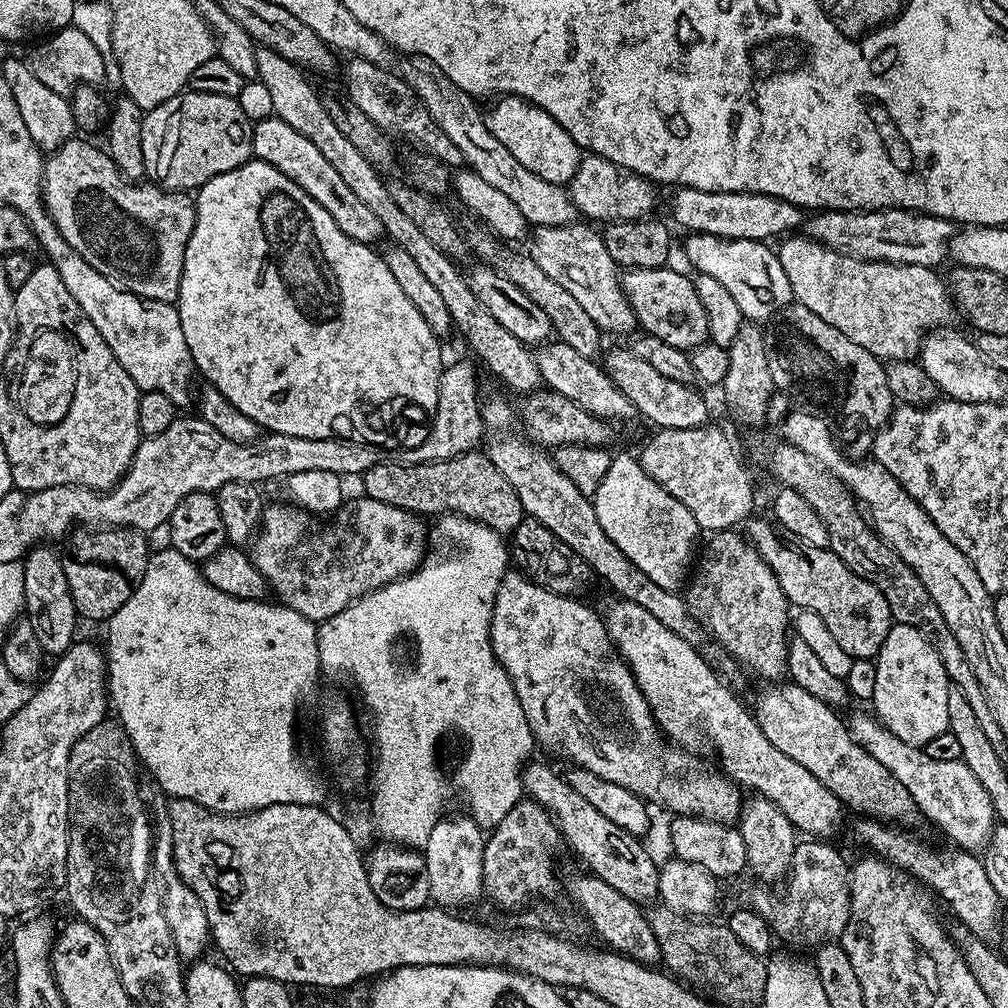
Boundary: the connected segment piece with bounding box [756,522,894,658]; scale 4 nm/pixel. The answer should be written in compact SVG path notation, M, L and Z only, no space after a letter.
M766 522L759 524L756 549L775 575L789 603L797 609L818 614L842 650L853 658L877 657L894 623L889 603L882 592L850 570L831 549L812 548L808 558L782 544L774 532L775 527L771 526Z

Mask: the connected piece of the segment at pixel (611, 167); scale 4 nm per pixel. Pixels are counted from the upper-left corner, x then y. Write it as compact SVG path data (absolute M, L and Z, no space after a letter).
M585 155L568 183L569 200L581 214L600 220L638 220L643 219L654 200L649 192L651 183L641 176L623 172L616 164L601 156Z

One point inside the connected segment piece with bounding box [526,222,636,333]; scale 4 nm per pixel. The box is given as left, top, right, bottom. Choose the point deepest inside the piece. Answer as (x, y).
(573, 254)

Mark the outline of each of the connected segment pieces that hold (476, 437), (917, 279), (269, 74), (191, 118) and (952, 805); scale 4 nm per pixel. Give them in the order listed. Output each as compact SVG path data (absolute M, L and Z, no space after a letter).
M462 364L453 368L445 367L440 373L438 406L433 414L428 436L417 448L397 447L387 449L386 460L389 464L425 464L427 460L450 460L471 452L482 440L482 410L476 406L476 378L471 370Z
M800 234L781 239L778 247L782 270L790 280L793 301L818 314L822 322L830 322L834 330L842 330L850 342L858 342L858 346L870 350L870 354L880 357L881 361L913 359L922 333L950 308L941 277L939 280L935 271L926 266L862 260L830 248L812 239L811 235L796 235Z
M259 47L255 51L256 64L258 68L258 78L268 90L272 92L273 115L298 130L304 137L314 142L314 146L323 154L328 150L328 146L340 144L346 135L333 123L331 117L326 112L323 99L314 90L313 86L306 80L303 69L293 60L288 60L276 53L269 47Z
M185 90L165 102L163 109L174 112L166 122L175 140L170 148L169 171L158 181L159 187L188 194L210 182L210 178L240 168L253 159L250 121L236 98Z
M860 712L857 716L847 717L848 733L860 747L864 747L882 766L894 774L909 791L917 809L925 812L932 820L941 820L944 824L952 824L961 820L969 824L976 832L987 834L994 827L994 813L990 796L982 790L982 784L966 766L963 760L954 762L938 762L938 758L930 758L923 747L907 745L894 735L877 719L875 715Z

